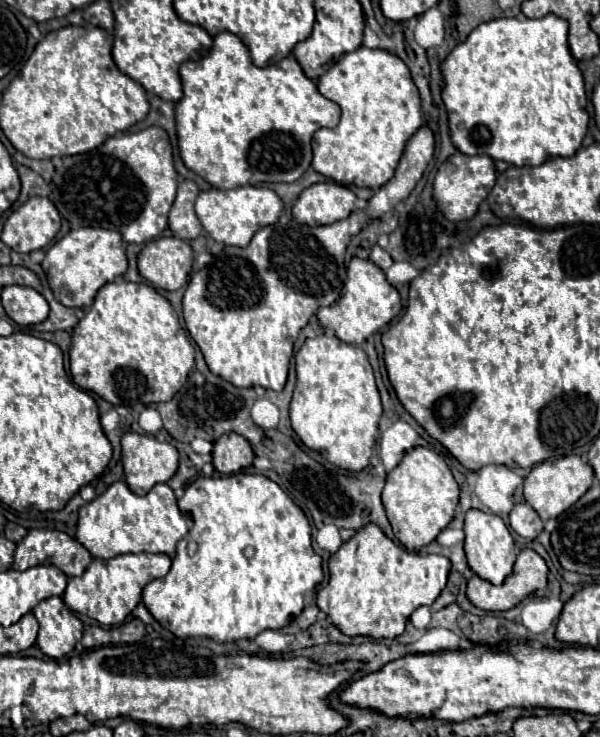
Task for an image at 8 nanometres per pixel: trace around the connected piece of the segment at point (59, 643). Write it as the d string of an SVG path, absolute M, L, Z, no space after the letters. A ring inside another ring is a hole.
M60 596L42 600L32 612L40 622L38 646L46 656L62 658L74 650L82 638L82 622Z

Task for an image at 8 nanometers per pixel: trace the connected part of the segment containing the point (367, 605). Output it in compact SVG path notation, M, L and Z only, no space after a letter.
M368 524L332 554L328 562L330 580L318 592L318 606L346 636L396 638L418 606L430 606L440 596L450 566L446 556L409 551L392 542L376 524Z

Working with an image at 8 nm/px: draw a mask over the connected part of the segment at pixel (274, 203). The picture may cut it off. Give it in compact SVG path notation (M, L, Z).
M240 186L232 190L206 190L200 192L196 198L196 216L202 222L204 230L220 244L230 246L248 246L250 238L264 226L278 222L282 214L282 200L280 196L264 186Z

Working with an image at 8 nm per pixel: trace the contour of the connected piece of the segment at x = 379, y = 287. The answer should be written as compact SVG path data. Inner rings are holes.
M352 258L348 264L348 282L342 288L342 296L336 304L328 308L320 308L316 312L320 324L334 332L346 344L362 344L370 334L378 332L392 318L396 318L402 310L398 290L386 280L384 272L378 270L371 260Z

